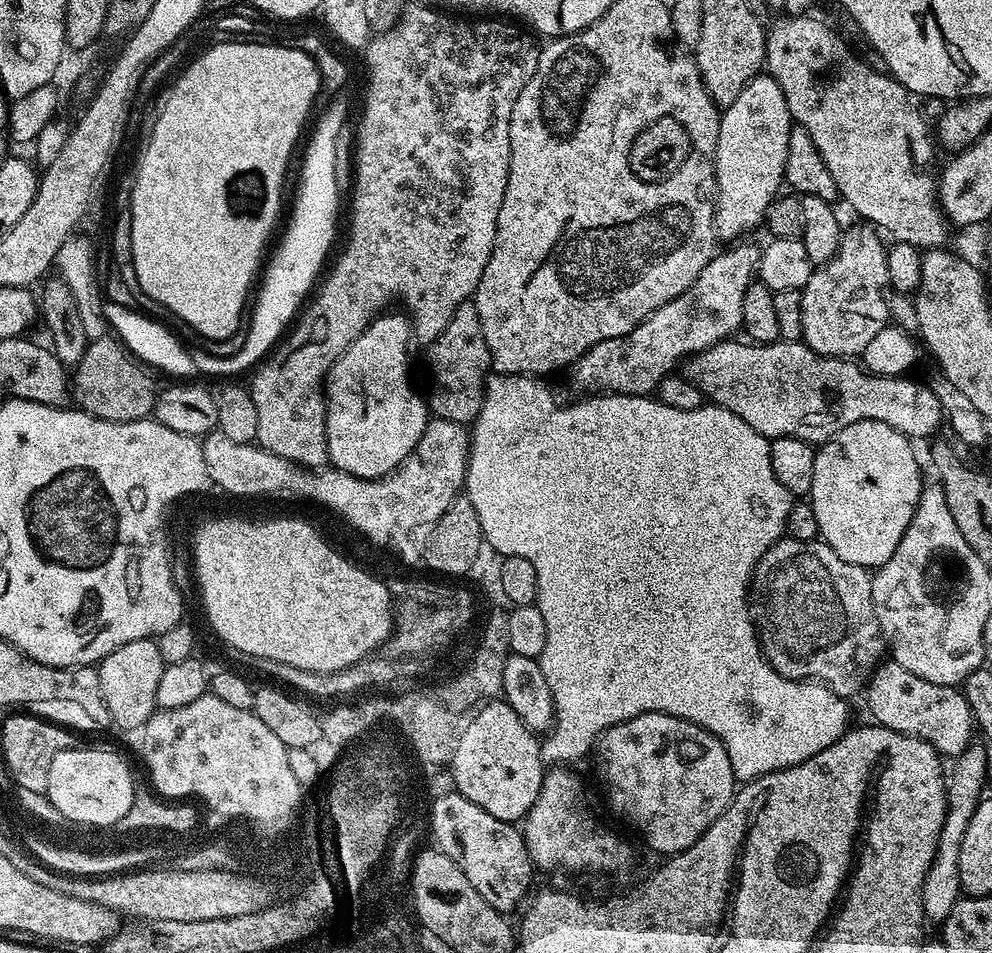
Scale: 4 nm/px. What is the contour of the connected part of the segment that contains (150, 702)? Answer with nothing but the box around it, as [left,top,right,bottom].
[96,638,165,729]

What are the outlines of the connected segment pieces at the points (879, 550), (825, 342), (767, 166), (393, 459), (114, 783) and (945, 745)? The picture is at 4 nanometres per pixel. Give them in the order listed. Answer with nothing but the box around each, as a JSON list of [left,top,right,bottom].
[[810,420,920,570],[800,227,890,357],[715,74,794,242],[326,314,430,478],[46,746,136,828],[865,658,972,758]]

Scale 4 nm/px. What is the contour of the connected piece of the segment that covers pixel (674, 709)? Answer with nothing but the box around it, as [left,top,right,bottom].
[464,375,850,782]

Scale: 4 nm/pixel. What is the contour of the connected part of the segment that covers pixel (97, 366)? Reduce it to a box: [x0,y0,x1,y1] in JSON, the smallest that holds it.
[70,335,158,422]

